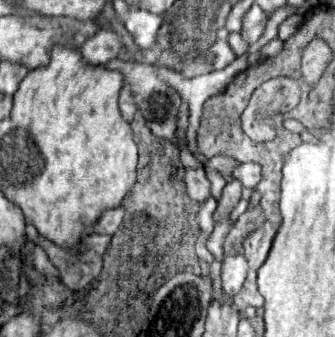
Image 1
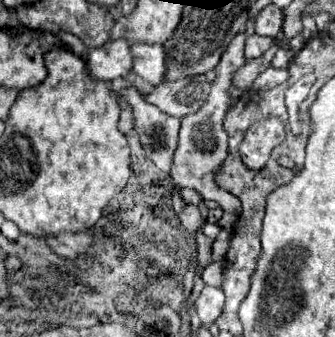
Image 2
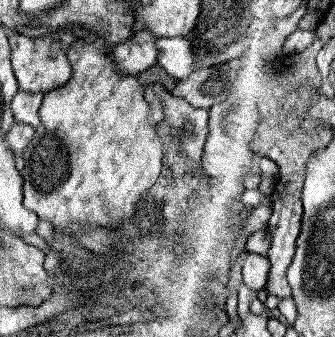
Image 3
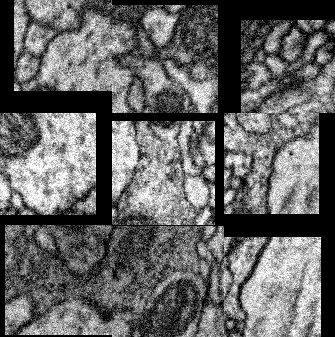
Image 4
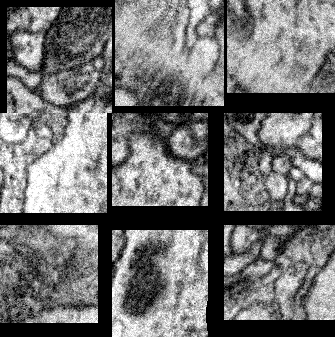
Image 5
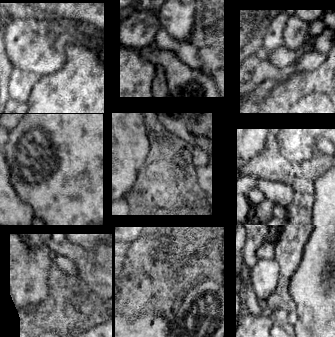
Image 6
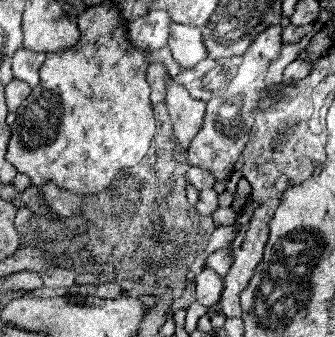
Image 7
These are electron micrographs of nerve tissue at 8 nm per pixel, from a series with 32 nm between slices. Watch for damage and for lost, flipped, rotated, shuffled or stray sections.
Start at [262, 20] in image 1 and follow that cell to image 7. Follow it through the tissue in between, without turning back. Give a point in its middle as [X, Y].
[291, 35]

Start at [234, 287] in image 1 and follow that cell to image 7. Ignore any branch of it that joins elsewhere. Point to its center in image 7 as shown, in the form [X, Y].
[209, 288]

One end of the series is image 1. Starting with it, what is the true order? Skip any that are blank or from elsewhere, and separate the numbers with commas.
1, 4, 6, 5, 2, 3, 7

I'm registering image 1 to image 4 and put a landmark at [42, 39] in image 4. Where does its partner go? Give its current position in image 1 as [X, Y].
[13, 78]

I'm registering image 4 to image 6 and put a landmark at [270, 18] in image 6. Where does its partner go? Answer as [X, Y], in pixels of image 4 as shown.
[271, 24]

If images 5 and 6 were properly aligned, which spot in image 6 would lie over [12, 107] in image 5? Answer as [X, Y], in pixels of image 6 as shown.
[166, 79]

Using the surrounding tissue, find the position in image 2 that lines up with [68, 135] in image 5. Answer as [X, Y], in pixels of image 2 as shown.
[308, 166]

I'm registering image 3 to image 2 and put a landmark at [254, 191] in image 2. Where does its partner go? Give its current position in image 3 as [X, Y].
[292, 156]

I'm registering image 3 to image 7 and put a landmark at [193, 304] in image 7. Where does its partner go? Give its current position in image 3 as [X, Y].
[242, 290]

